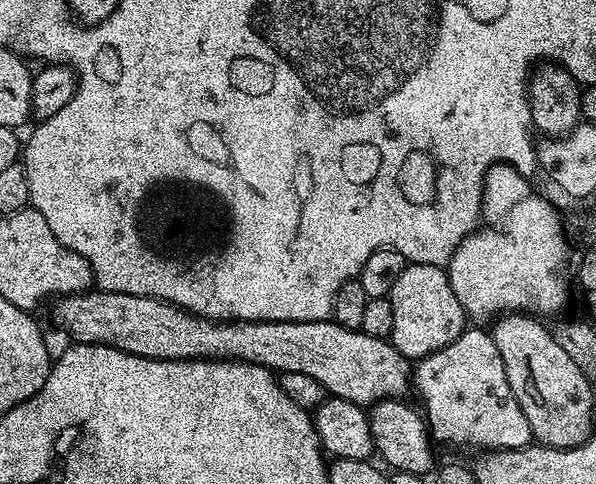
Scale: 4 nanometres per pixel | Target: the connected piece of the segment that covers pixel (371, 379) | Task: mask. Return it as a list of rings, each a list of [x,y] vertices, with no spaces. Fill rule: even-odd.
[[[103,290],[62,296],[52,306],[52,316],[56,319],[57,326],[65,328],[76,339],[73,341],[84,346],[116,348],[120,352],[141,356],[147,360],[244,360],[248,364],[261,364],[277,374],[301,372],[310,374],[310,378],[322,382],[325,393],[361,406],[371,406],[377,400],[403,397],[404,391],[407,388],[409,391],[410,388],[410,362],[391,342],[370,338],[370,334],[337,324],[331,318],[314,322],[207,320],[205,316],[195,316],[193,312],[168,304],[165,300]]]

